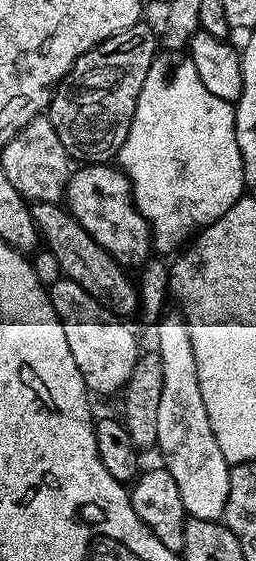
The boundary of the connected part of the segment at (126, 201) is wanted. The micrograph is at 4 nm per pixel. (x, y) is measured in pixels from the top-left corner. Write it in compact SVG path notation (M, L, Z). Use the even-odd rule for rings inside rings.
M92 162L85 167L72 170L71 179L67 182L67 194L65 206L72 217L85 229L85 233L101 249L108 251L122 267L128 269L142 268L152 258L153 244L151 242L151 226L141 217L141 213L135 207L135 199L131 195L131 182L127 174L118 166L110 162Z

